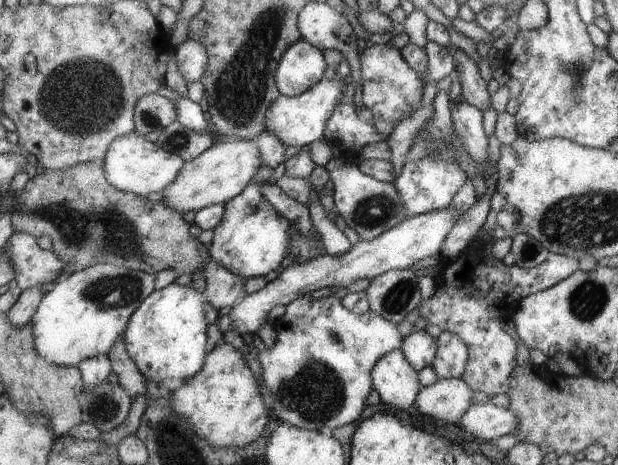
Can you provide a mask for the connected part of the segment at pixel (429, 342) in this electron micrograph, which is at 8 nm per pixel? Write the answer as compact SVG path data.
M426 330L413 332L403 338L400 351L405 355L409 364L419 372L422 368L429 366L436 355L436 339L429 336Z

